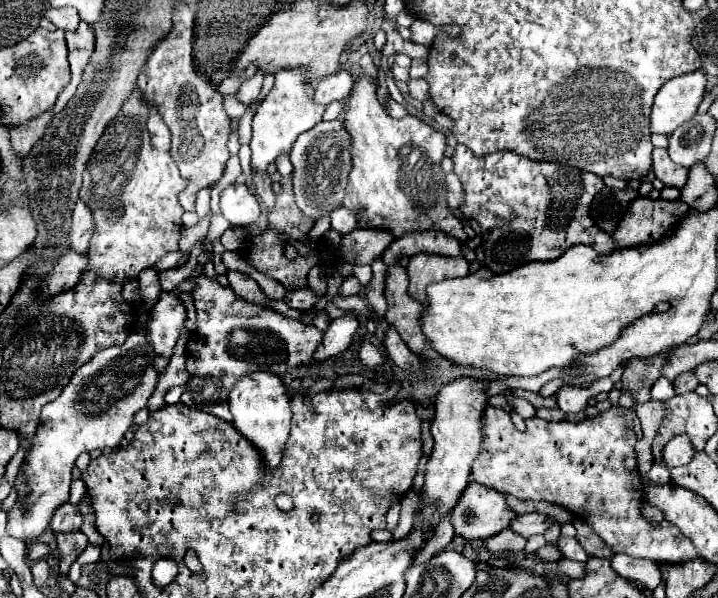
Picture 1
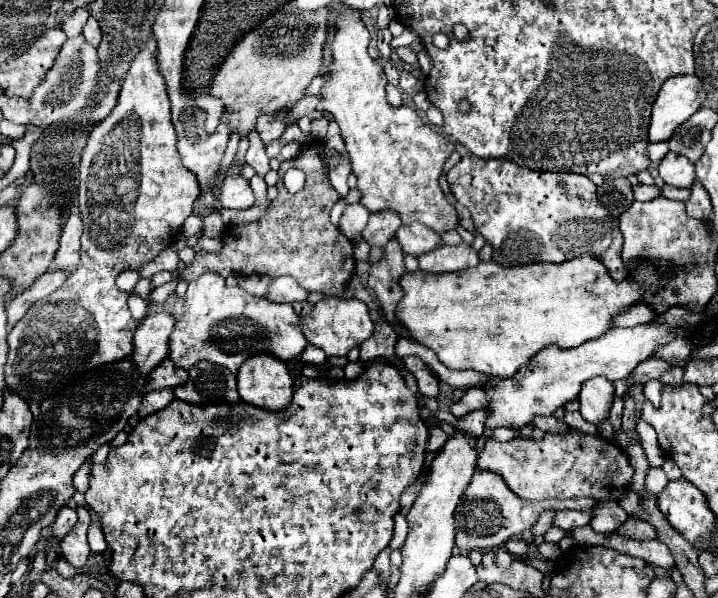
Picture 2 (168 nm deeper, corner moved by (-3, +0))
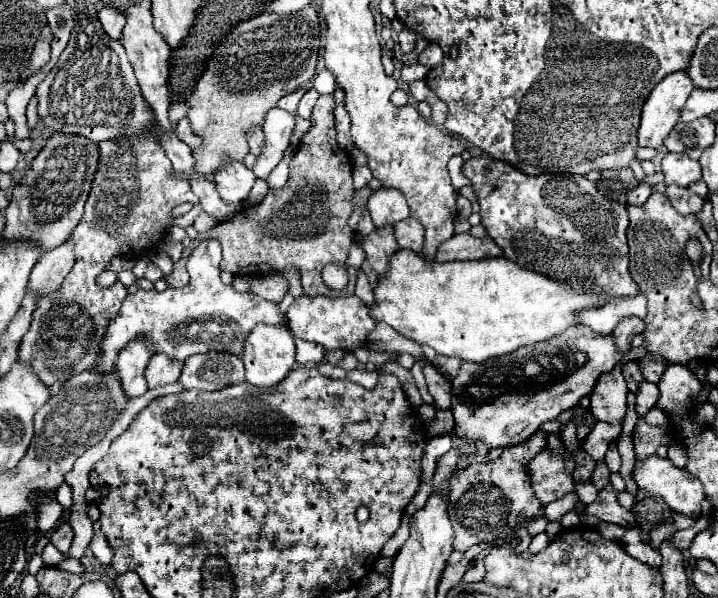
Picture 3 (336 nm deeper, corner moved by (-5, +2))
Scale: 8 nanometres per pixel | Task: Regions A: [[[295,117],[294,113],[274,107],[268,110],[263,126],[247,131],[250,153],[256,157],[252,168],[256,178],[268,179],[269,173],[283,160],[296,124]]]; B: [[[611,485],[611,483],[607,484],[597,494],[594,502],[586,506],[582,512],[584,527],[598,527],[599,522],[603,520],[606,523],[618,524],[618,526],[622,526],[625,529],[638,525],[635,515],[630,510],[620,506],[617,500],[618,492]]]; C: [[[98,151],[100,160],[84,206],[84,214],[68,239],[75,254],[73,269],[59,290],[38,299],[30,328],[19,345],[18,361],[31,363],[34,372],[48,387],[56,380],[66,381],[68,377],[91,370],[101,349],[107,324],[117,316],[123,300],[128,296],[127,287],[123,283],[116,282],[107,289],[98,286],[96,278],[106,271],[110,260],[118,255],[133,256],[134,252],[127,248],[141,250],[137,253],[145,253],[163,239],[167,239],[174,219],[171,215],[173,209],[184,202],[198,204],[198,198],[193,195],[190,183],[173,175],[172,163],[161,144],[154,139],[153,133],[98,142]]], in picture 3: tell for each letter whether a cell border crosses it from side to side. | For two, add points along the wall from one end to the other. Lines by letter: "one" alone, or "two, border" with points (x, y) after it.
A: two, border (263, 126), (264, 142), (259, 154), (255, 156)
B: one
C: one

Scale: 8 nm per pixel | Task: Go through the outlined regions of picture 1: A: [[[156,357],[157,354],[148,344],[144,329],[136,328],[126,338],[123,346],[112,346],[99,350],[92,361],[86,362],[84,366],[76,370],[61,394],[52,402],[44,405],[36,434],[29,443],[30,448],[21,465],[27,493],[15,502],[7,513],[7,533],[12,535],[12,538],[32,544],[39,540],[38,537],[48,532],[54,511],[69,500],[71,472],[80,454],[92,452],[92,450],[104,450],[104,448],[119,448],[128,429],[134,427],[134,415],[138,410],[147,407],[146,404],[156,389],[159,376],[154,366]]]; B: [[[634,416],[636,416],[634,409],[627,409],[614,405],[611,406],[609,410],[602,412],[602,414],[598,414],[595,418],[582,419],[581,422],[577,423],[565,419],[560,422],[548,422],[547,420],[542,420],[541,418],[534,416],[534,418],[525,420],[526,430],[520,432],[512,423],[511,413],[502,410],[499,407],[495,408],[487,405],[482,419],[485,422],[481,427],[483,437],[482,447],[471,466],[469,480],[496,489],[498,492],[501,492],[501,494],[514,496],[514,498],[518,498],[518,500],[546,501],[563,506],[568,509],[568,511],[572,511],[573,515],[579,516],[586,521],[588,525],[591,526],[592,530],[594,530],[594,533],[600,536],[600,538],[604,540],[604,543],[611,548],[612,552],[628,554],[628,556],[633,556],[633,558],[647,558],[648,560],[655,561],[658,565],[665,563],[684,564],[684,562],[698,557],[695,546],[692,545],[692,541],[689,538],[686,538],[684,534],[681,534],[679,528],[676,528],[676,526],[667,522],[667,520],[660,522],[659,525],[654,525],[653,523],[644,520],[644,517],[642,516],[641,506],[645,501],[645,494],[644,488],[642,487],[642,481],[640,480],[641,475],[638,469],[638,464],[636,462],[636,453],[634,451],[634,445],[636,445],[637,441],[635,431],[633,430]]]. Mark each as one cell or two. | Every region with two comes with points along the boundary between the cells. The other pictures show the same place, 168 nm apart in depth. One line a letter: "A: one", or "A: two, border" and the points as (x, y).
A: one
B: one

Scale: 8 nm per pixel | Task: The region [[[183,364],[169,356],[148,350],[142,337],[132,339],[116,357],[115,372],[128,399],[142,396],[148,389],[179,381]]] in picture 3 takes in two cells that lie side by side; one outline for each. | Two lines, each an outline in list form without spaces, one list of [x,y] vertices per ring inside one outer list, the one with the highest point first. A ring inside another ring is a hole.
[[[142,337],[132,339],[116,357],[115,372],[119,376],[123,393],[128,399],[142,396],[148,392],[145,369],[149,364],[152,352]]]
[[[158,353],[152,354],[145,369],[145,379],[148,389],[171,385],[179,381],[183,364],[172,360],[169,356]]]

